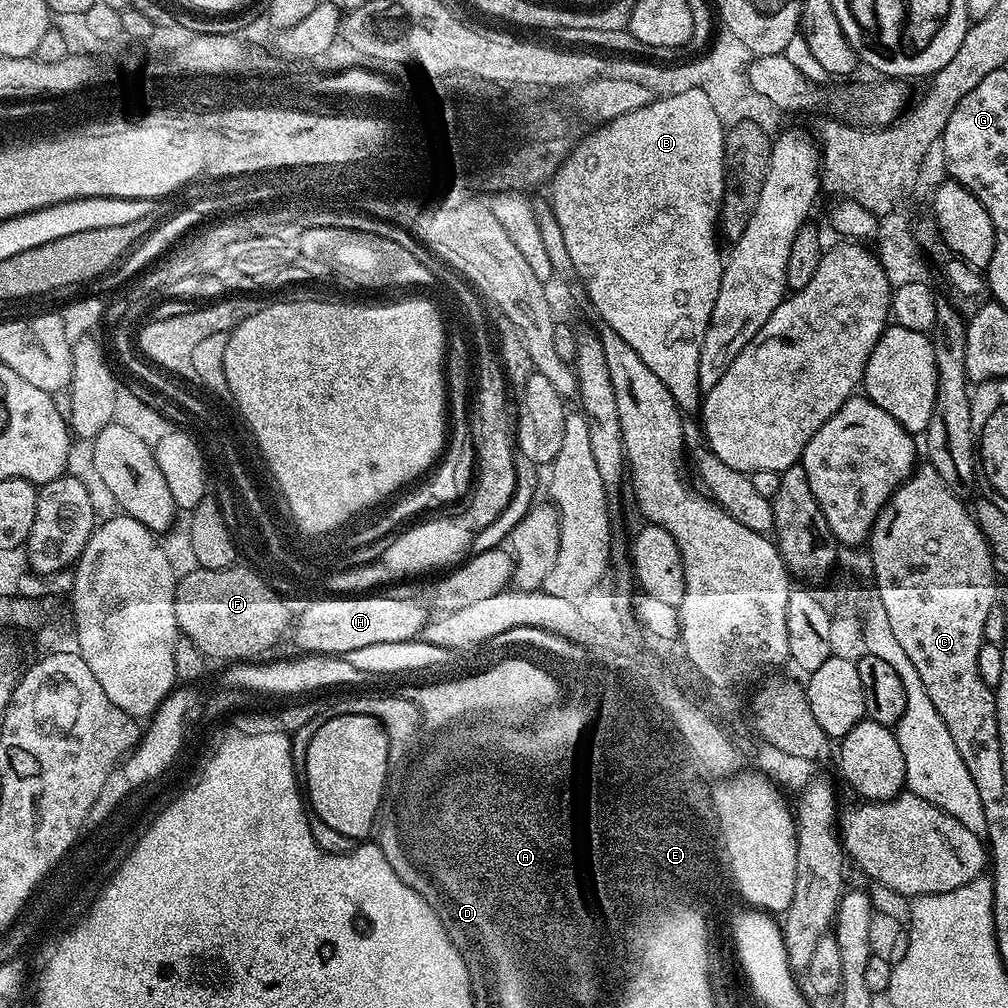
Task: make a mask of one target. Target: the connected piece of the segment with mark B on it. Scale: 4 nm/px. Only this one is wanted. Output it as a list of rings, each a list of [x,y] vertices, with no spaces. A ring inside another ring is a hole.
[[[702,89],[683,91],[682,94],[671,94],[669,97],[655,97],[648,105],[629,113],[615,117],[607,123],[589,131],[575,149],[565,158],[565,162],[556,172],[550,183],[552,190],[552,212],[556,215],[556,224],[560,227],[560,236],[564,239],[564,252],[572,263],[574,271],[580,275],[584,283],[584,292],[590,303],[596,307],[596,312],[603,324],[610,326],[622,342],[630,342],[630,346],[658,374],[662,386],[670,390],[674,402],[685,413],[701,407],[702,389],[698,382],[698,358],[702,350],[704,335],[712,322],[714,302],[718,298],[718,290],[724,273],[724,260],[720,248],[716,245],[720,208],[723,202],[723,168],[724,168],[724,135],[726,125],[714,112],[713,103]]]

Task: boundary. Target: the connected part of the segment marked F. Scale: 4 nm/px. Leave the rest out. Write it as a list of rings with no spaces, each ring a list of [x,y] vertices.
[[[233,566],[218,570],[198,567],[192,573],[176,581],[176,593],[174,594],[176,627],[182,633],[183,639],[194,642],[194,646],[198,646],[198,650],[212,662],[216,660],[247,661],[249,658],[263,657],[265,655],[263,652],[273,651],[277,647],[274,643],[274,636],[280,635],[274,628],[290,624],[289,612],[276,596],[272,596],[269,588],[265,588],[264,584],[254,580],[251,575],[253,568],[240,567]]]

